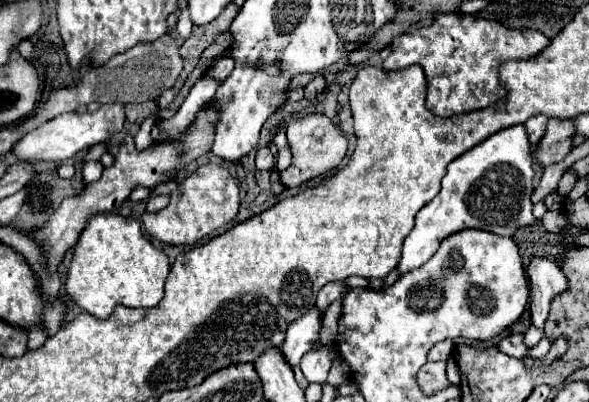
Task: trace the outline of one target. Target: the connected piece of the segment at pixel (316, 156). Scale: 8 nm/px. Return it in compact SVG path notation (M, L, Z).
M311 113L309 117L301 117L299 123L287 125L287 139L293 151L291 165L281 171L281 181L285 187L299 187L301 183L315 179L331 169L335 169L347 153L347 139L333 125L333 121L323 113Z

